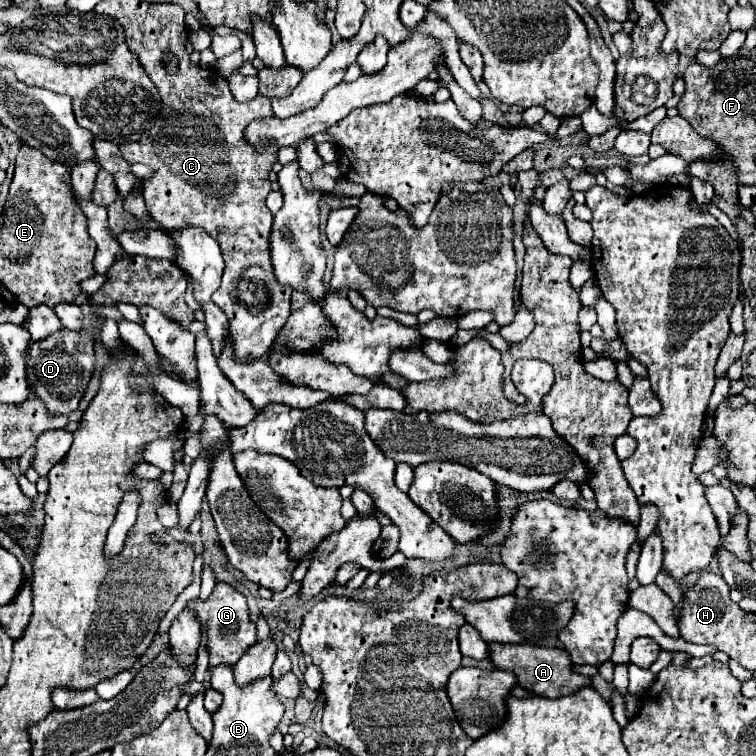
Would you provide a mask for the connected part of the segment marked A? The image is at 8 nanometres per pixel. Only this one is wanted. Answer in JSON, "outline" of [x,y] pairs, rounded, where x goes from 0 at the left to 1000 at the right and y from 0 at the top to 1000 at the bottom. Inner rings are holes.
{"outline":[[[648,851],[648,872],[659,885],[677,888],[685,896],[685,906],[698,911],[714,922],[746,922],[759,919],[770,909],[783,909],[783,898],[765,893],[757,888],[754,866],[746,858],[728,858],[728,856],[709,856],[709,853],[664,853]]]}

